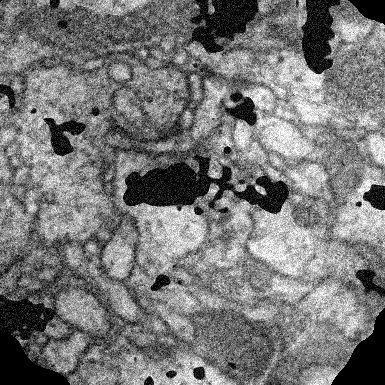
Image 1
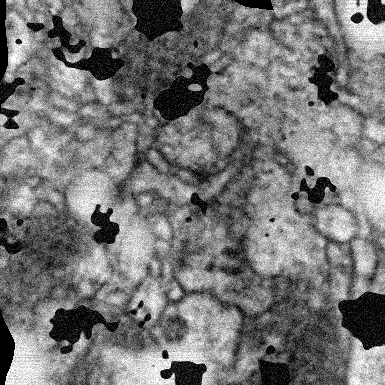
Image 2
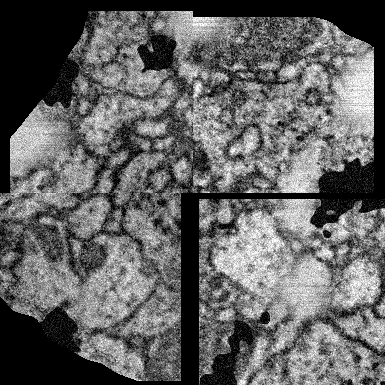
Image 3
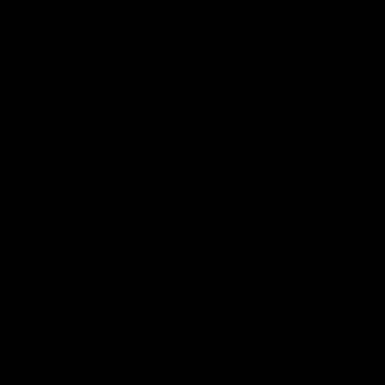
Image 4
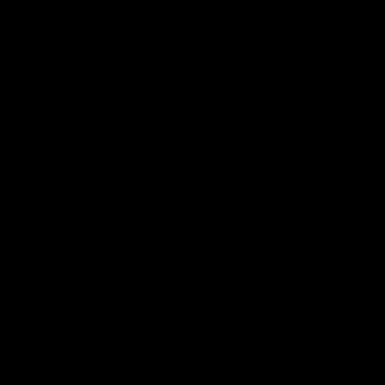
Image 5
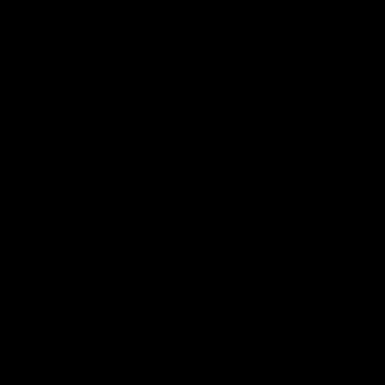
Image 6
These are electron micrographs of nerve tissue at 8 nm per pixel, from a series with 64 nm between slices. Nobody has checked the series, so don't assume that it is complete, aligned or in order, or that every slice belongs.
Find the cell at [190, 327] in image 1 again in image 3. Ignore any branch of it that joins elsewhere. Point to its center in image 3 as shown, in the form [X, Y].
[278, 311]

